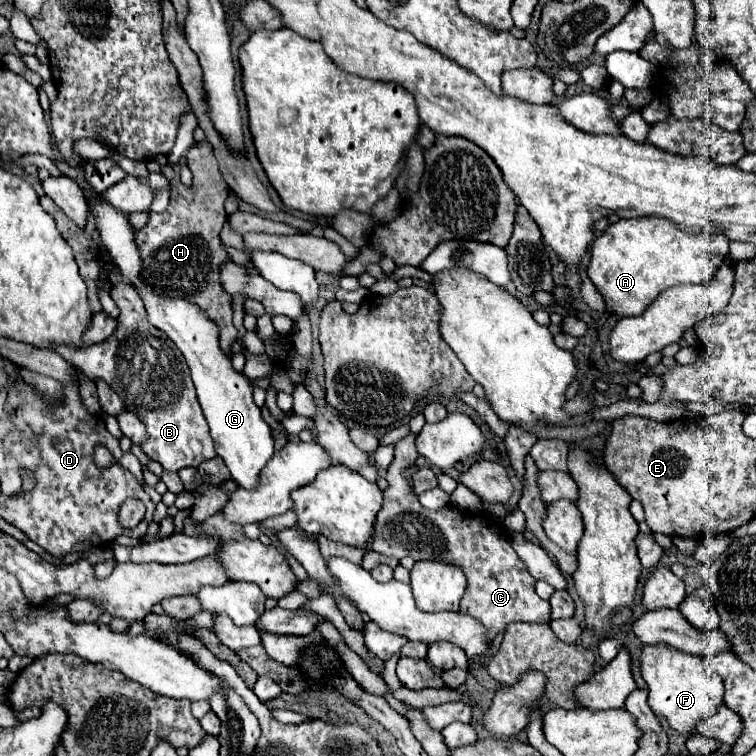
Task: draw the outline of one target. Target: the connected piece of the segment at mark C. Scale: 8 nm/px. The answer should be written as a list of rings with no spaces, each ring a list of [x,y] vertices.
[[[409,434],[395,444],[395,458],[387,468],[389,488],[383,490],[383,508],[373,524],[369,550],[395,558],[411,556],[413,560],[445,560],[447,564],[457,564],[467,578],[461,612],[477,618],[487,628],[491,640],[499,632],[505,632],[509,622],[549,622],[551,606],[547,600],[537,596],[537,580],[529,574],[527,566],[509,544],[509,538],[499,522],[459,510],[453,504],[447,504],[437,512],[419,504],[411,486],[411,474],[407,474],[417,456],[415,434]]]

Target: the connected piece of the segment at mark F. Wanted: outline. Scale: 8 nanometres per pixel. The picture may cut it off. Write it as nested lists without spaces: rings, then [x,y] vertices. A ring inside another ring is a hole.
[[[645,644],[641,650],[641,676],[647,682],[647,704],[659,716],[663,714],[671,728],[681,734],[695,732],[695,726],[709,712],[723,704],[723,680],[713,672],[703,656],[677,652],[667,644]]]

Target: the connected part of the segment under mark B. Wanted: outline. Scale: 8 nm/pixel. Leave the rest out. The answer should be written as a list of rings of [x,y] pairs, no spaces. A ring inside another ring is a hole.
[[[131,284],[113,286],[111,296],[121,310],[115,334],[89,348],[77,350],[71,346],[59,346],[57,352],[89,380],[103,380],[111,388],[119,386],[119,396],[125,402],[125,408],[129,408],[129,412],[133,410],[147,426],[149,440],[141,444],[141,448],[165,470],[177,472],[185,466],[199,466],[201,462],[215,458],[217,452],[213,438],[209,436],[207,420],[197,402],[185,358],[161,330],[149,324],[145,306]],[[135,362],[141,366],[139,376],[135,376]]]

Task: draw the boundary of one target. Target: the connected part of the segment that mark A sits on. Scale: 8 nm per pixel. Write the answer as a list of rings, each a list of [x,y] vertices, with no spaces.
[[[629,218],[611,224],[595,238],[587,276],[603,296],[609,310],[617,316],[639,316],[665,288],[707,282],[709,276],[717,272],[727,252],[729,238],[723,234],[689,236],[665,218]]]

